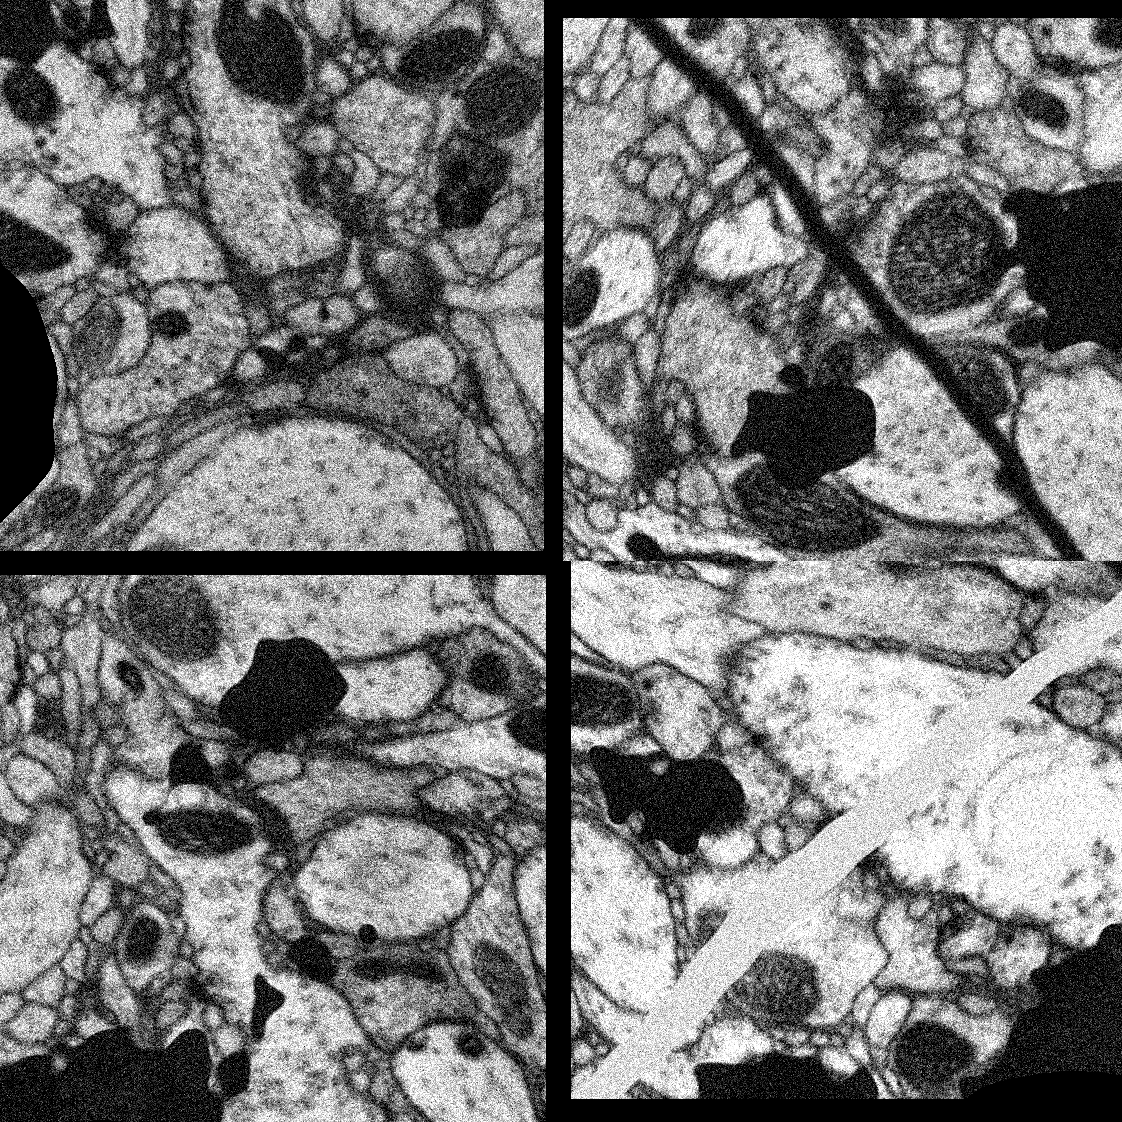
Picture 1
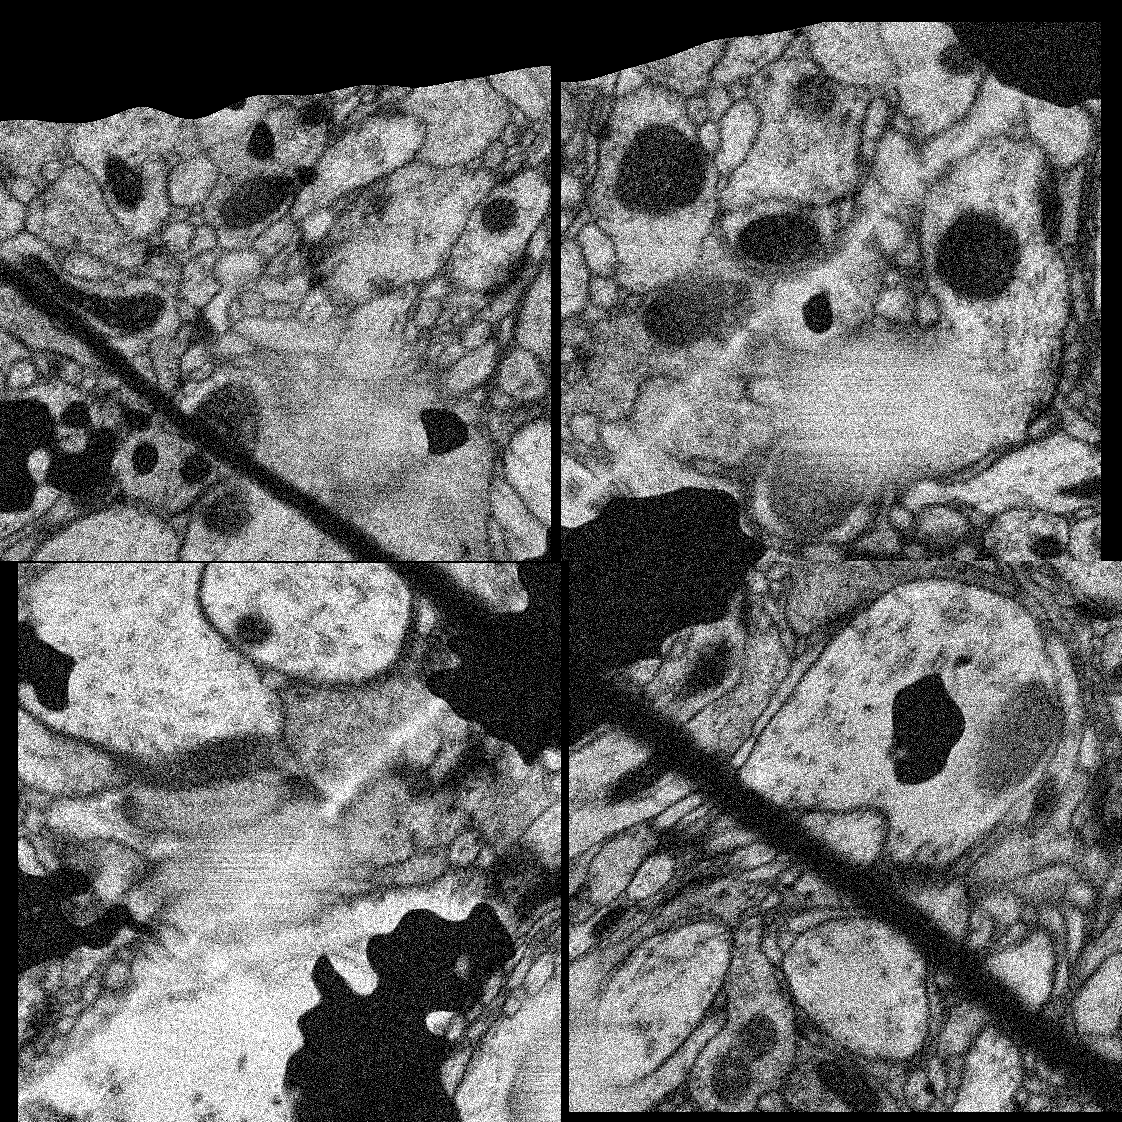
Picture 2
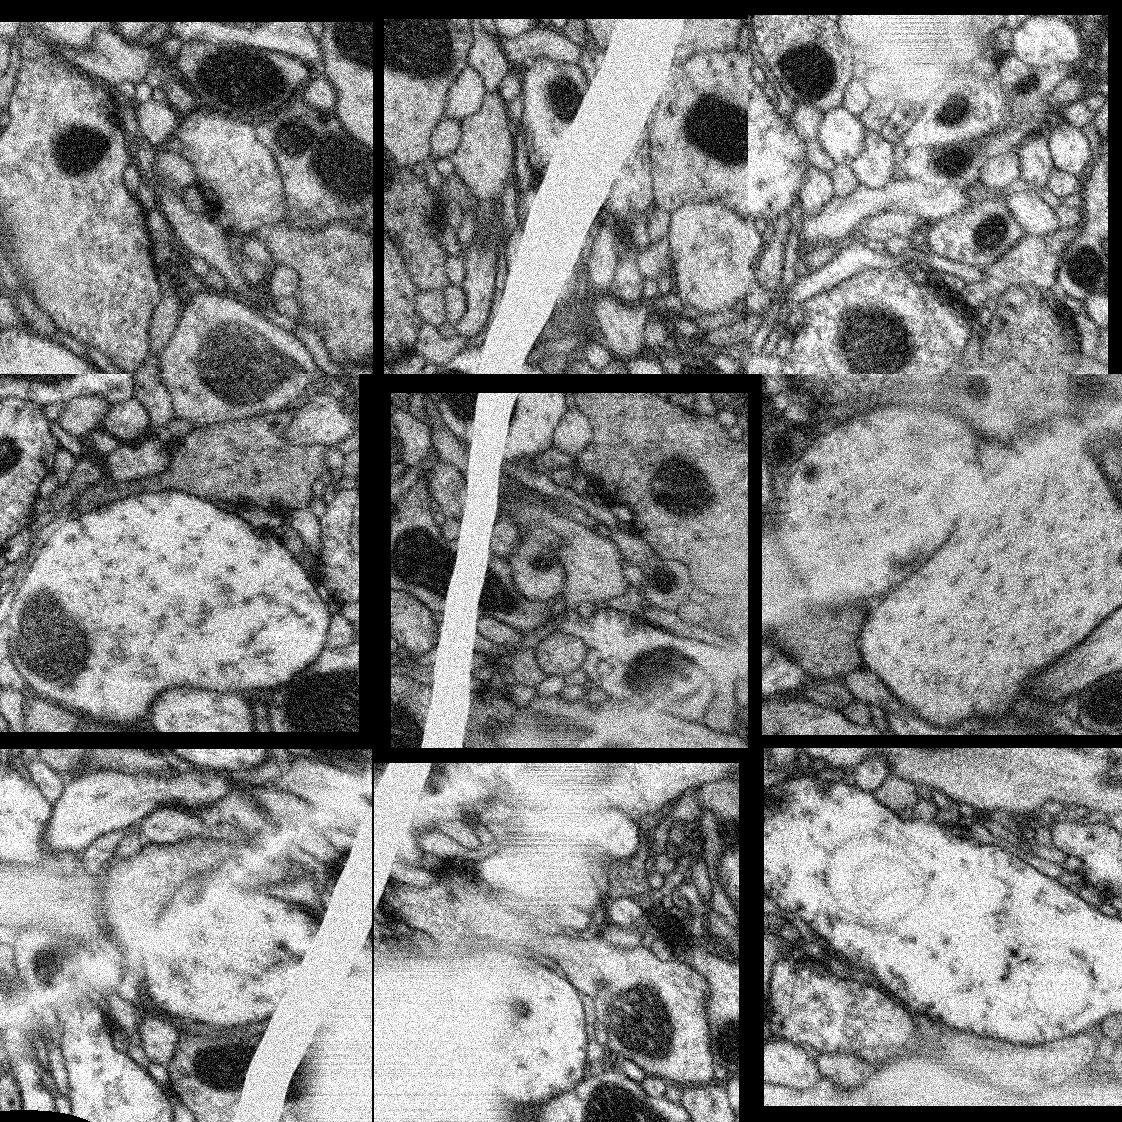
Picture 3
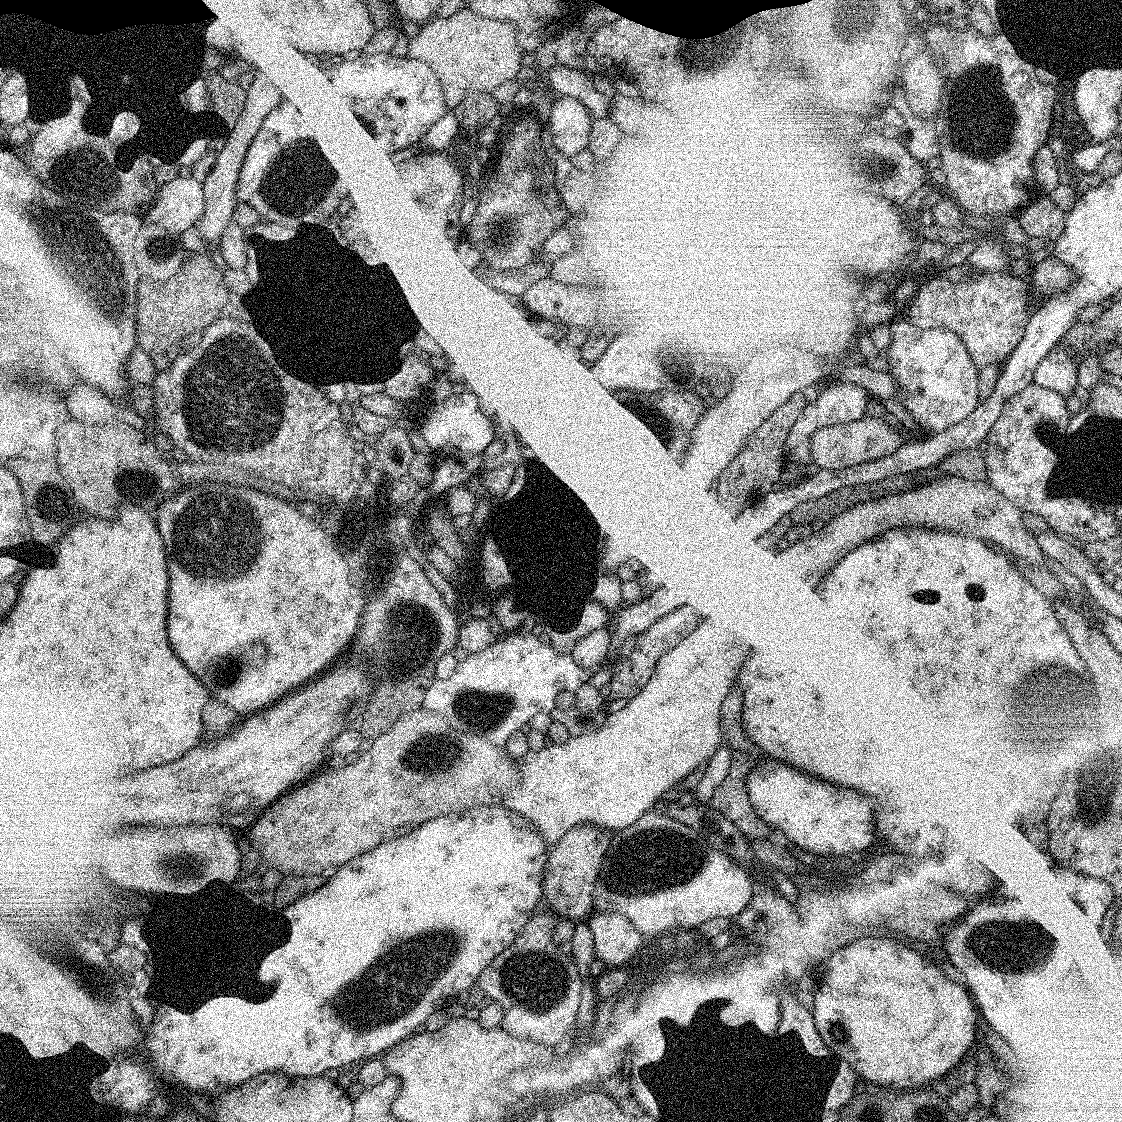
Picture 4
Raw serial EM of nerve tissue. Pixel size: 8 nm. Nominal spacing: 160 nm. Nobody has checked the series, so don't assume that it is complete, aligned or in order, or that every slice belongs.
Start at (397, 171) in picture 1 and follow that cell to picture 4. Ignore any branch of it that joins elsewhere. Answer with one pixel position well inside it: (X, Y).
(877, 165)

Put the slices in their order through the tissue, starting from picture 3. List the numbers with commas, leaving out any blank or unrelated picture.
3, 2, 1, 4

